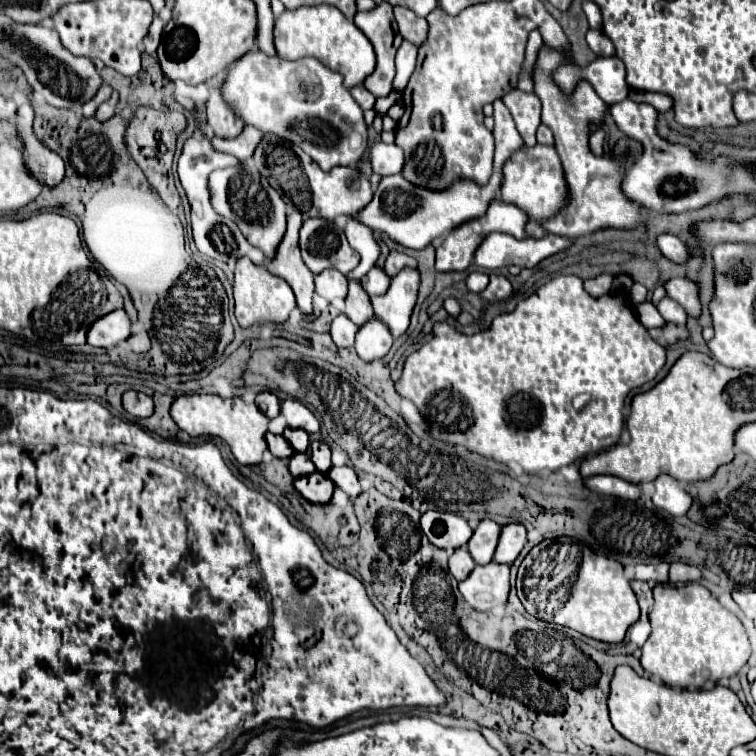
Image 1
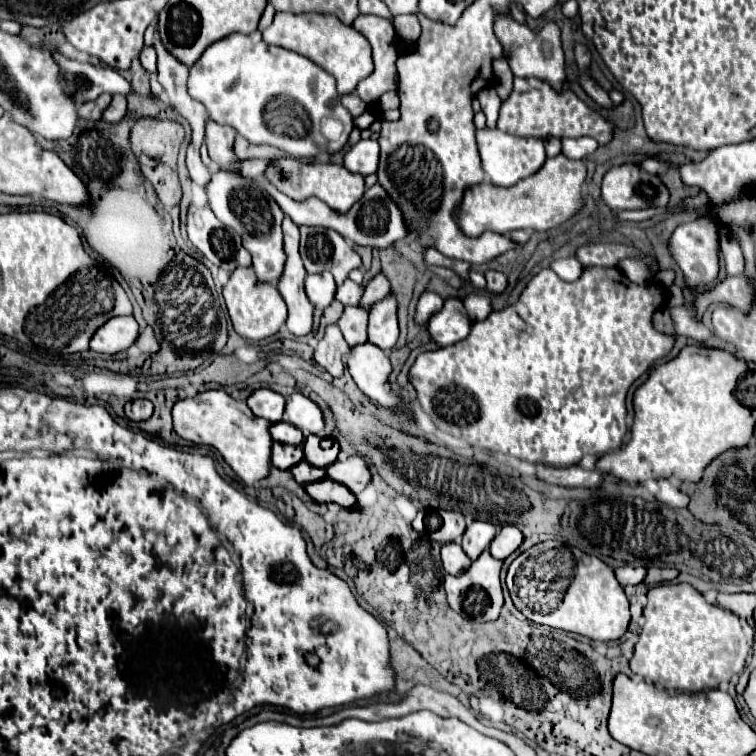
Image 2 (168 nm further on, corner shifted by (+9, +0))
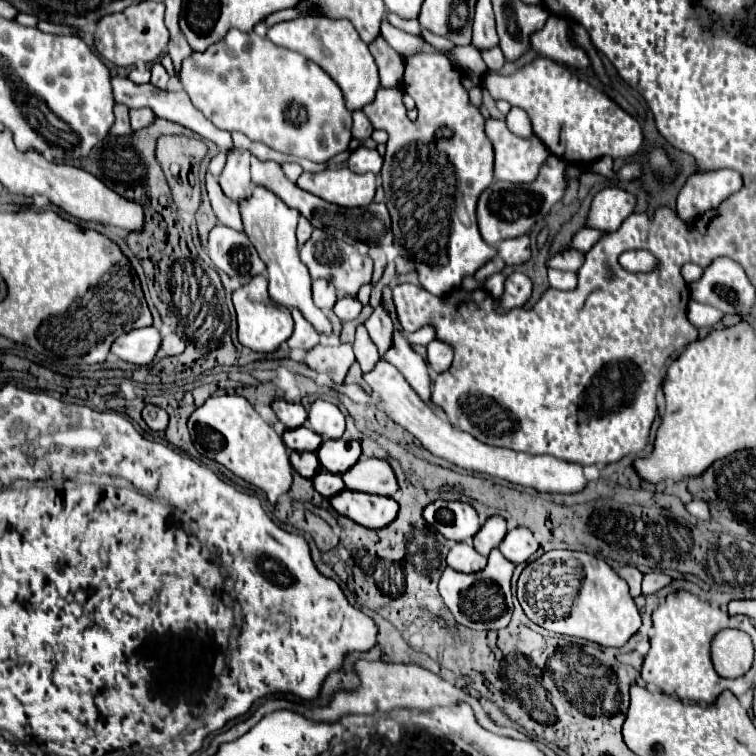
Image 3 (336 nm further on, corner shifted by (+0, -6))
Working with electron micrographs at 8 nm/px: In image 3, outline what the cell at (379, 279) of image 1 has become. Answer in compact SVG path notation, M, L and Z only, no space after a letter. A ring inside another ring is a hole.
M343 297L343 299L339 299L335 305L333 305L333 313L341 319L341 321L353 321L353 319L357 319L357 315L361 313L361 303L359 301L355 301L353 297Z

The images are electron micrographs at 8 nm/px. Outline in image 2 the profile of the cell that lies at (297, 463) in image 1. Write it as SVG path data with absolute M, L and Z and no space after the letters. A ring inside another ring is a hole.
M300 461L300 463L296 463L296 465L290 469L290 473L294 475L294 479L296 479L300 485L306 485L306 483L324 479L326 469L316 469L316 467L308 465L306 461Z

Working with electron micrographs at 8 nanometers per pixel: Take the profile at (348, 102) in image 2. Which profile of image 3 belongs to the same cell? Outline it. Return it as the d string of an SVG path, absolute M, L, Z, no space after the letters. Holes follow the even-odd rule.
M353 111L353 129L351 129L351 133L353 133L353 139L357 139L361 143L371 137L373 125L369 123L369 119L365 117L363 111Z

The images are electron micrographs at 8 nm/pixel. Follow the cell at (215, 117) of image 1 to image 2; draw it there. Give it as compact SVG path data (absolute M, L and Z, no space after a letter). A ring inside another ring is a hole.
M206 119L206 147L208 155L212 159L214 169L222 171L238 171L238 157L232 153L232 141L236 137L236 131L230 125L220 125L212 119Z

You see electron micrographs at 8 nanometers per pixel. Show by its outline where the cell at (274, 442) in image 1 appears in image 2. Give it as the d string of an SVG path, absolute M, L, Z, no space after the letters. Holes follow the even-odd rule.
M274 443L272 445L272 465L278 469L290 469L292 465L296 465L296 461L302 461L302 449L294 447L294 445L284 445L284 443Z

